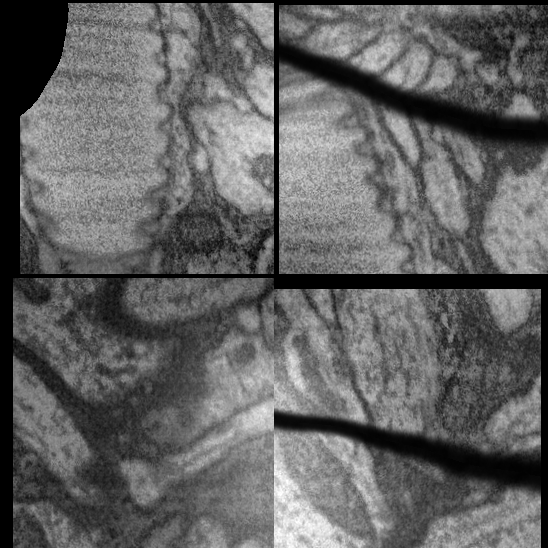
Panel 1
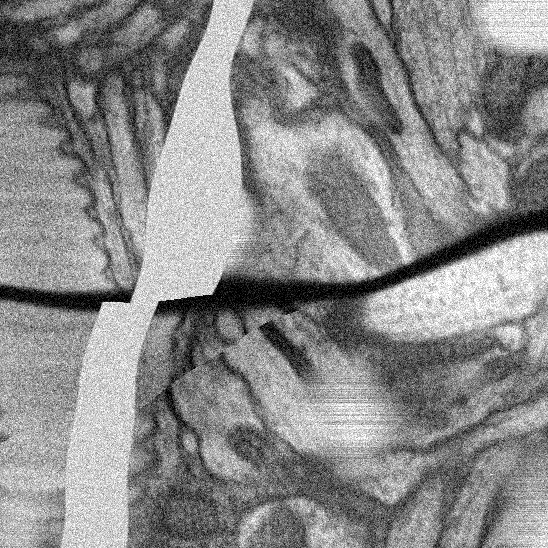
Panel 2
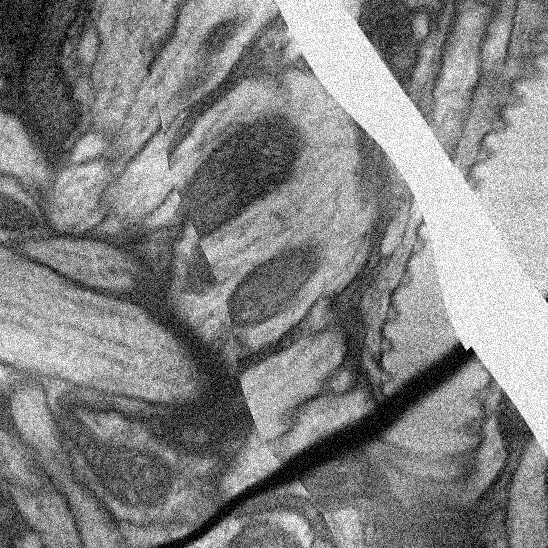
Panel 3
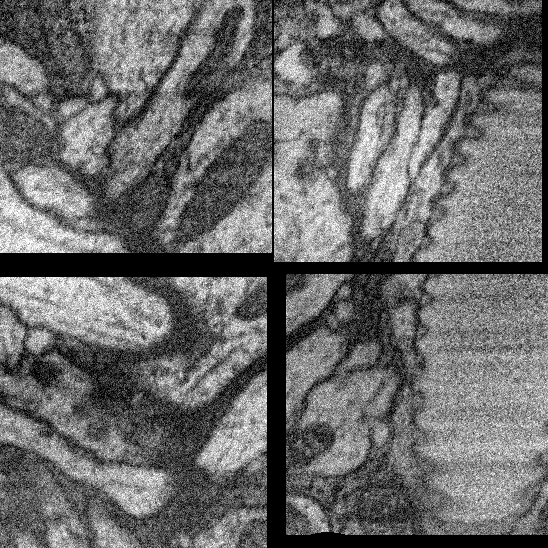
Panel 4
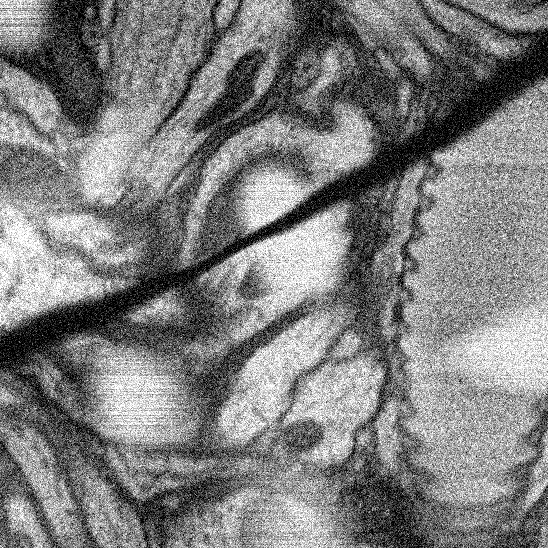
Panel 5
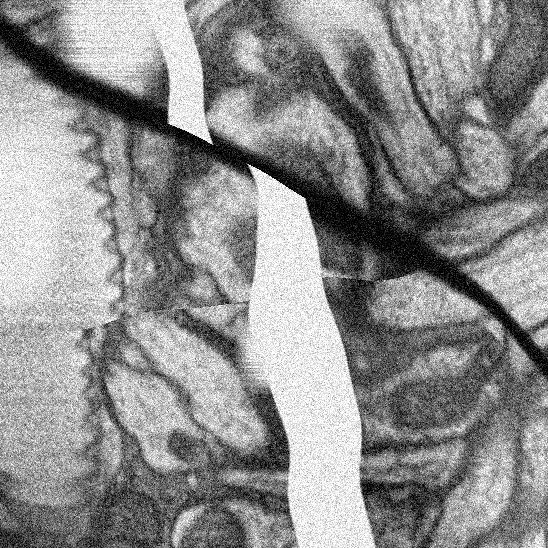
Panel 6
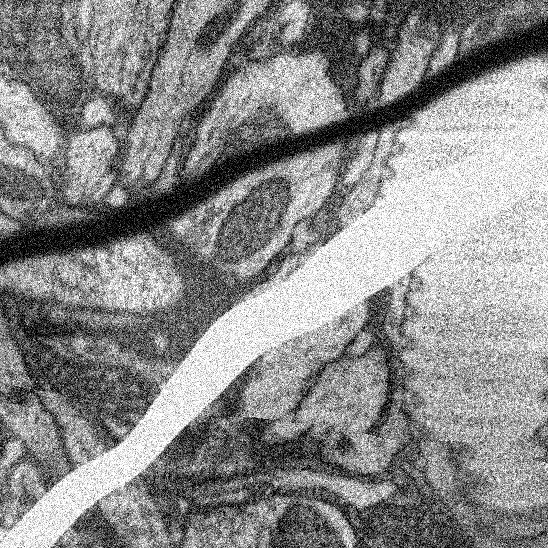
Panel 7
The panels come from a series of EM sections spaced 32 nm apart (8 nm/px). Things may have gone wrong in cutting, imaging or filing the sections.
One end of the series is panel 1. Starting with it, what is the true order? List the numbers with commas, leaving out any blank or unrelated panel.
1, 4, 2, 5, 6, 3, 7

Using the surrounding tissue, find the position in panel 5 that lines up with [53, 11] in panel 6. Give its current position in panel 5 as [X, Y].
[478, 14]

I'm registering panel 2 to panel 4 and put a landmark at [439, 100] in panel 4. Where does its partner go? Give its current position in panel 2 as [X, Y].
[92, 114]

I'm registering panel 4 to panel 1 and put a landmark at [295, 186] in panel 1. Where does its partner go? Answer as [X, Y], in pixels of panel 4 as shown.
[530, 191]

